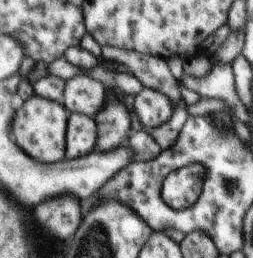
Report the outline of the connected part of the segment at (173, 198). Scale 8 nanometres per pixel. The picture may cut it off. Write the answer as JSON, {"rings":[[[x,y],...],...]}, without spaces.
{"rings":[[[197,163],[170,171],[159,187],[162,199],[175,210],[189,208],[198,200],[206,175],[206,168]]]}

